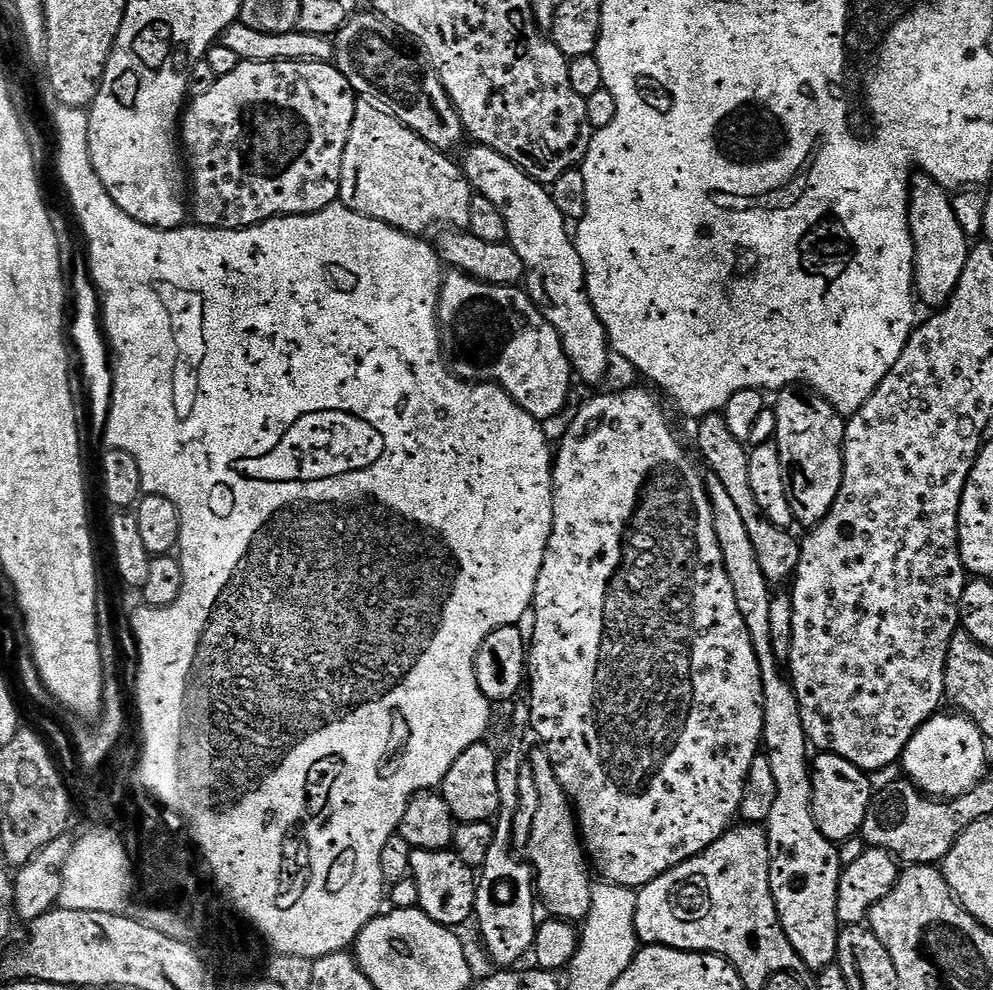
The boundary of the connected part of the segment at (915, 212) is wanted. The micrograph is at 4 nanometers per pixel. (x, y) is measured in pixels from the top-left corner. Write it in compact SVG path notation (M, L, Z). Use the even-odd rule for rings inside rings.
M923 174L913 175L908 194L908 225L912 235L912 245L916 251L914 261L914 292L932 307L939 310L948 303L958 286L958 278L962 278L962 270L966 270L966 258L970 251L970 239L962 230L955 218L952 196L949 189L943 188L936 180Z

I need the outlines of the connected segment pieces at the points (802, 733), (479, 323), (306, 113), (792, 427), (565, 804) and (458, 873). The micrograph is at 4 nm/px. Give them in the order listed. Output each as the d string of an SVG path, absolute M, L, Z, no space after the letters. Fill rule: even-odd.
M705 475L704 489L710 502L710 510L714 514L714 534L718 534L718 546L722 550L726 578L730 578L730 586L734 586L734 599L738 601L742 622L746 622L746 630L750 634L750 642L758 658L758 670L762 674L762 754L770 762L776 791L774 806L771 807L770 818L766 821L770 850L770 890L782 930L790 946L798 954L801 965L805 969L821 970L836 963L836 940L842 927L836 913L842 859L840 860L840 852L836 849L839 847L828 840L822 830L818 830L812 813L812 773L810 755L808 756L810 745L806 730L802 726L796 691L792 689L782 662L774 654L774 646L770 642L770 602L774 595L773 589L766 574L762 574L762 565L758 563L758 554L754 554L750 534L746 531L736 503L722 486L722 481L714 475Z
M449 271L440 282L440 309L436 311L440 326L440 350L454 375L473 382L495 382L535 420L552 420L568 404L574 373L562 346L562 338L541 314L532 297L520 286L487 284L464 272Z
M271 60L270 62L243 61L230 74L221 76L206 94L195 97L187 105L182 117L182 148L190 165L190 212L195 223L202 228L249 228L272 220L275 216L301 216L314 214L340 198L342 178L342 154L346 154L346 142L350 138L350 126L354 126L356 92L350 86L346 74L339 72L335 63L322 60Z
M784 390L774 403L776 413L775 441L782 454L782 478L786 478L786 498L790 498L790 510L793 521L797 525L821 524L830 514L830 506L834 506L834 498L838 498L838 490L842 486L844 473L844 425L845 417L834 410L830 401L823 400L817 392L811 390Z
M536 746L530 763L534 770L534 782L538 785L538 811L534 814L534 826L530 830L526 860L534 873L536 894L543 911L545 908L549 917L583 922L590 914L594 879L592 880L593 873L582 843L574 805L566 790L562 790L554 774L554 766L543 747Z
M449 849L442 850L415 850L410 858L412 867L410 879L418 886L418 906L434 922L438 922L443 928L459 929L459 924L473 919L476 910L476 881L477 873L458 854Z

